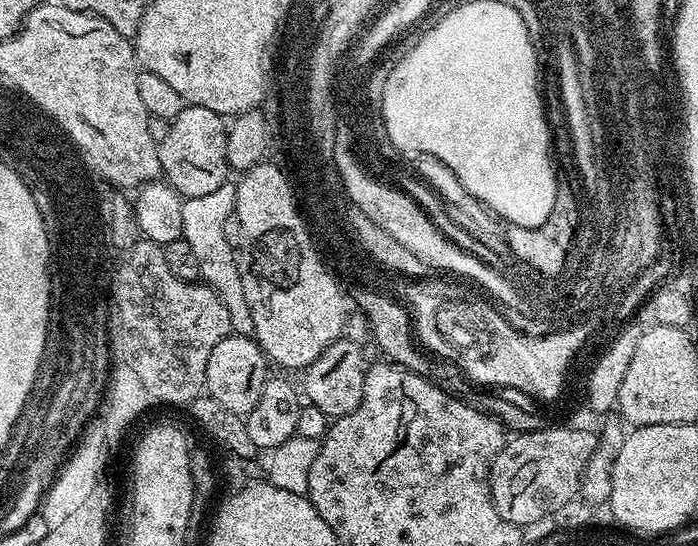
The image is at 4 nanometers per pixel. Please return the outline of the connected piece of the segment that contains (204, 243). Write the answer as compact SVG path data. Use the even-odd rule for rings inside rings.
M225 182L218 190L211 194L189 197L183 201L182 210L182 238L189 243L193 253L197 256L201 281L212 288L219 296L219 300L226 306L230 314L232 332L235 335L253 337L254 330L250 308L245 304L242 280L239 274L238 259L235 247L228 244L224 237L224 223L226 218L235 211L235 185Z

